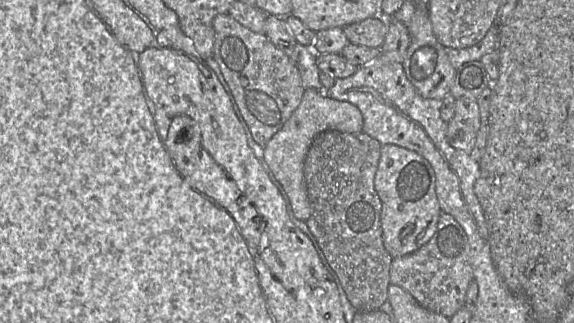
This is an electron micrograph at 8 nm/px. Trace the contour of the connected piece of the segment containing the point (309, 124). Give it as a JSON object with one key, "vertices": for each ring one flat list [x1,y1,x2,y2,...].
{"vertices":[[307,88,298,108,264,147,263,154,267,172,287,198,294,217,300,221,306,222,311,214,311,203,304,172,306,155,313,140,320,133,328,130,345,133,362,132,363,116,355,105,331,99,324,91]]}

